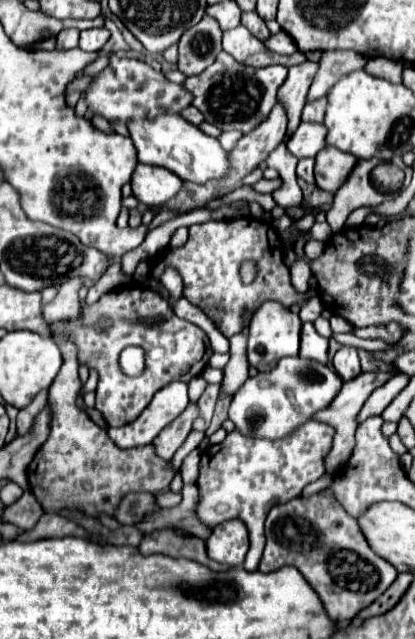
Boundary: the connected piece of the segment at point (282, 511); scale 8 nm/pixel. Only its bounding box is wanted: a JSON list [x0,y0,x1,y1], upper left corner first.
[259,491,397,621]

